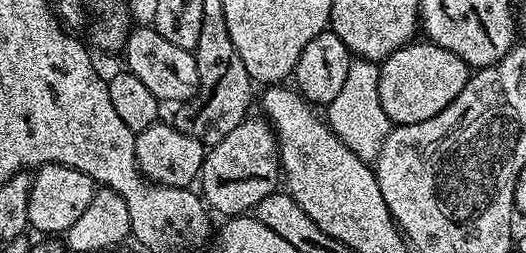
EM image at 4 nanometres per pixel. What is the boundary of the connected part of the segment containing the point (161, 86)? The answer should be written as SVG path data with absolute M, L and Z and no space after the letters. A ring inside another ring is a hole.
M136 25L128 34L127 45L121 54L127 57L126 73L137 76L137 80L141 80L141 84L145 84L145 88L149 88L149 92L153 92L160 103L186 104L199 91L199 73L194 53L185 48L177 48L177 44L169 44L165 36L157 33L154 25Z

